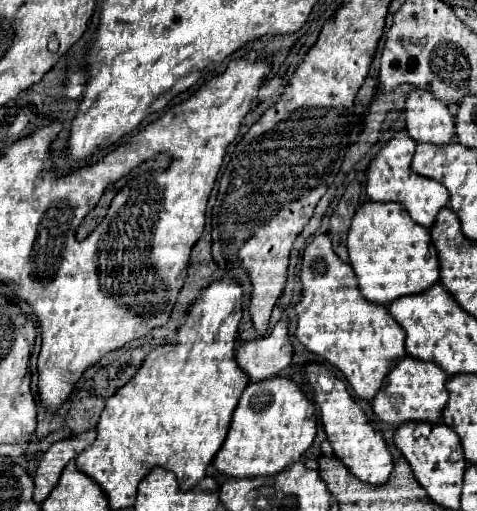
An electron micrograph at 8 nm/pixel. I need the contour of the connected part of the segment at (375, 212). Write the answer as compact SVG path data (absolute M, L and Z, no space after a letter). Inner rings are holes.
M376 201L364 203L352 217L352 225L348 231L348 255L350 255L350 265L354 269L354 275L358 279L360 293L372 303L388 305L390 301L402 295L422 293L438 281L438 255L430 241L430 231L414 223L406 207L402 207L402 203L392 203L392 201L390 203L376 203Z

